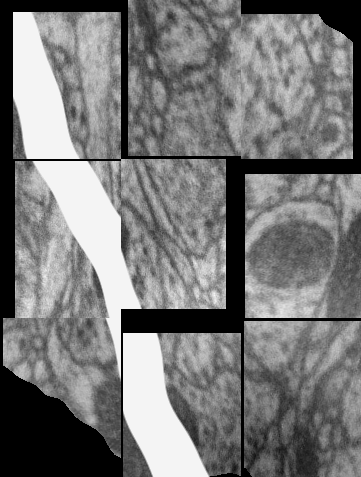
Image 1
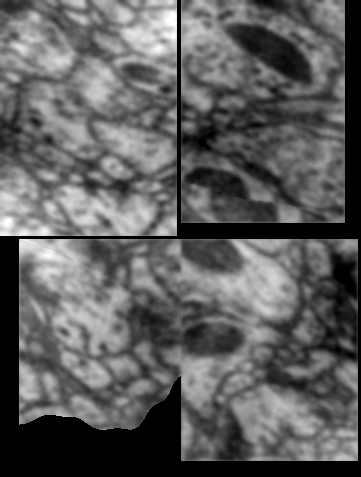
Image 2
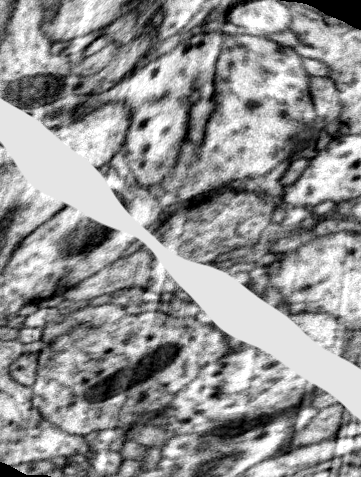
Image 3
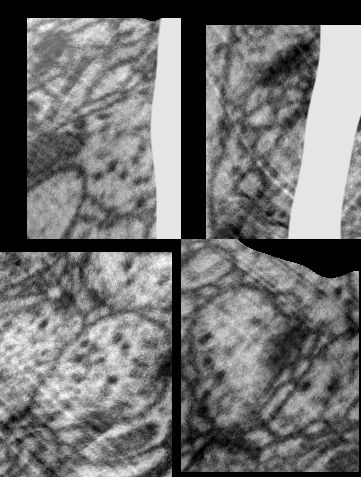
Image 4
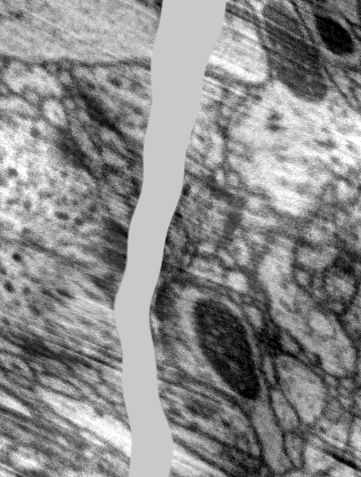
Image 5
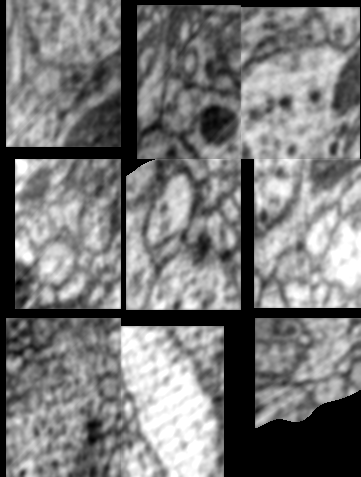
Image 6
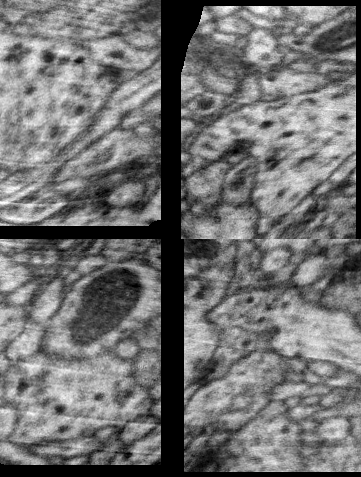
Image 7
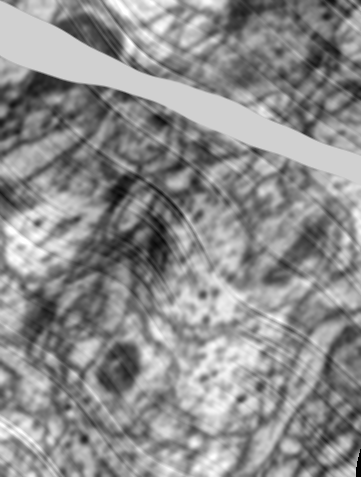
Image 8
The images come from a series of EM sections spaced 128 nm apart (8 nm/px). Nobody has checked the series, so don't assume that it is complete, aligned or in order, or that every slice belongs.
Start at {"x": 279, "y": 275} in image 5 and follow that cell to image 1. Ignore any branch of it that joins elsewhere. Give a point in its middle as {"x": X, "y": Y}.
{"x": 174, "y": 36}

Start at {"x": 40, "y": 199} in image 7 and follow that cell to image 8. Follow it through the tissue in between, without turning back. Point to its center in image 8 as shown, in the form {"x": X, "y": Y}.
{"x": 280, "y": 472}

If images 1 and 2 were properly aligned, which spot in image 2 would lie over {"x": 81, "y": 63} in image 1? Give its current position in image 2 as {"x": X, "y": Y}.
{"x": 132, "y": 119}

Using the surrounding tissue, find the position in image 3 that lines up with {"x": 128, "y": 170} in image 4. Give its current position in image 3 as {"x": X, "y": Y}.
{"x": 159, "y": 143}

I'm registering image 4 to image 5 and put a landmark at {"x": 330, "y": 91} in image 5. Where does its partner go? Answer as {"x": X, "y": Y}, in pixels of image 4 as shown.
{"x": 87, "y": 124}

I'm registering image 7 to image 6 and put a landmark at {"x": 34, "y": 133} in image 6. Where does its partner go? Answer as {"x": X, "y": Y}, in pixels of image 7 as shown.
{"x": 103, "y": 391}

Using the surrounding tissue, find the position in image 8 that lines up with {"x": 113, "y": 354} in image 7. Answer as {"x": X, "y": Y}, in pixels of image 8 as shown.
{"x": 130, "y": 436}

